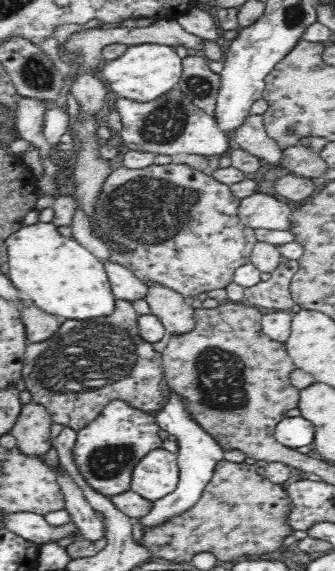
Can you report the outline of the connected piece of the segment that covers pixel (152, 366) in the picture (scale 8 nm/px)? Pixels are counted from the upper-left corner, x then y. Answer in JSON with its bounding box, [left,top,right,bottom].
[22,299,163,432]

